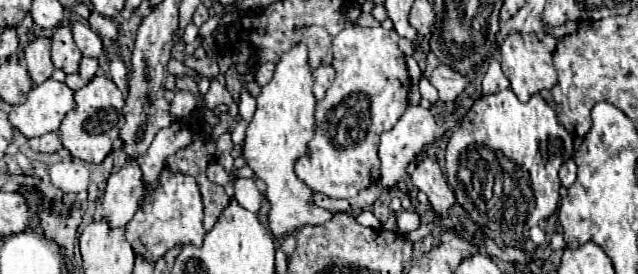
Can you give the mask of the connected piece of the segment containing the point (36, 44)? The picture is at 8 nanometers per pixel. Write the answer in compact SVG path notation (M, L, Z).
M35 38L25 46L25 64L27 64L27 72L31 76L31 80L35 84L45 82L47 78L51 78L55 66L51 62L51 40L49 38Z

